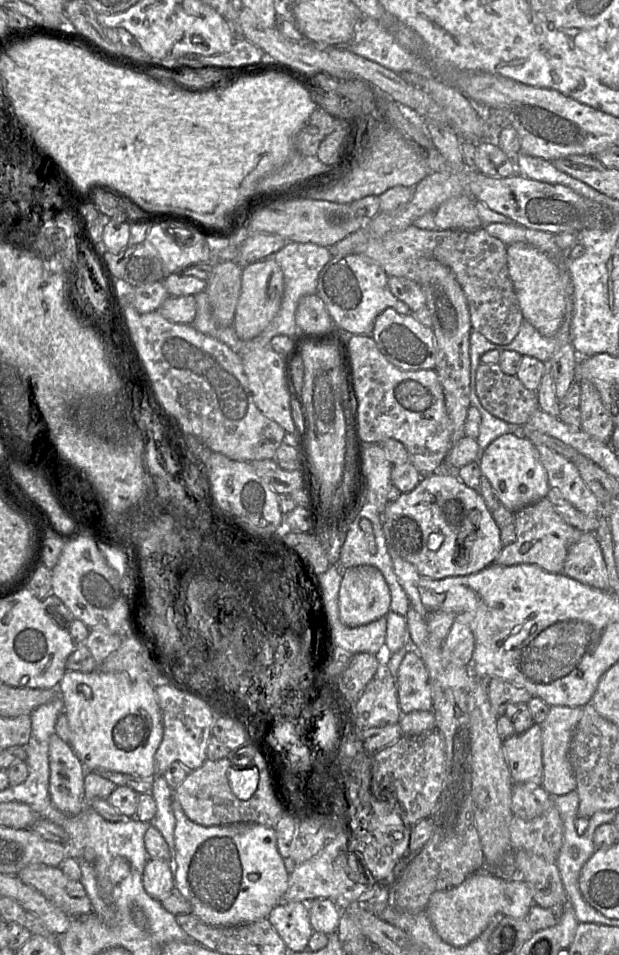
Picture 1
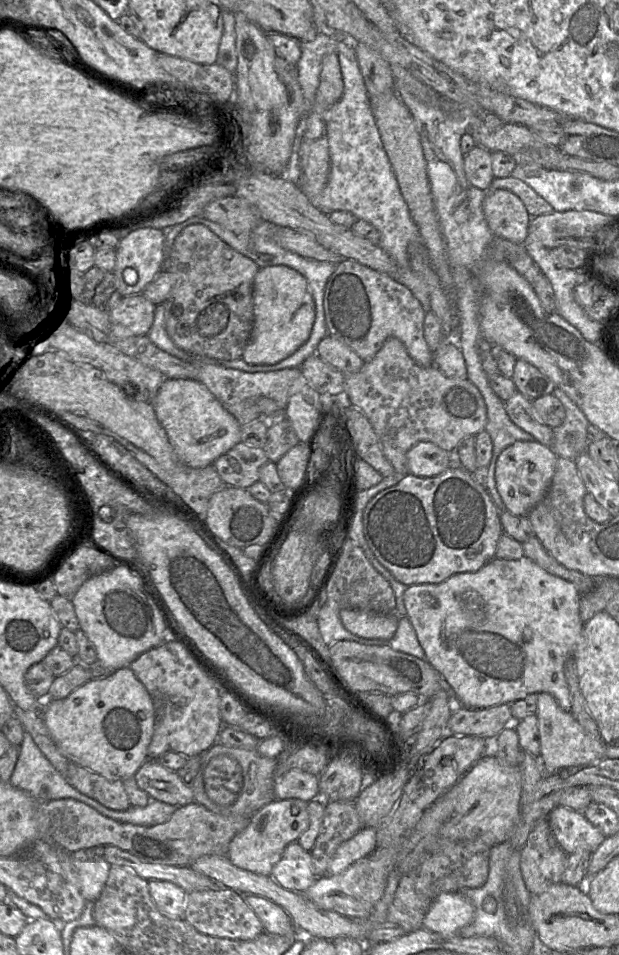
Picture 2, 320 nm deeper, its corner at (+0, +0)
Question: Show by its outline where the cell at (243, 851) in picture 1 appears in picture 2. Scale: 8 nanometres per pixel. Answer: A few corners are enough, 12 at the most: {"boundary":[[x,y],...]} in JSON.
{"boundary":[[278,800],[231,840],[235,866],[271,875],[309,826],[308,802]]}

